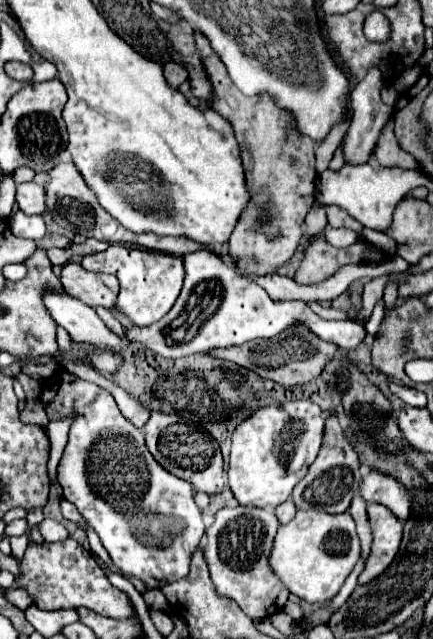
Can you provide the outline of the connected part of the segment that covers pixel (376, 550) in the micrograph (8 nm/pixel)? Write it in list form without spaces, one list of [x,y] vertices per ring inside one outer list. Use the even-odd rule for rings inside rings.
[[[368,505],[368,519],[374,533],[374,543],[366,569],[358,577],[360,585],[376,579],[392,563],[402,541],[402,523],[392,517],[392,511],[384,509],[384,505]]]

